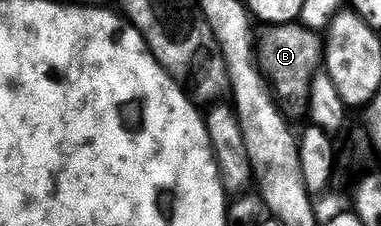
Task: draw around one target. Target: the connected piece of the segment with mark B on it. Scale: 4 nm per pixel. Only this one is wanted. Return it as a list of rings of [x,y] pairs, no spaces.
[[[287,22],[284,26],[268,25],[263,35],[257,38],[257,65],[264,78],[267,79],[271,93],[274,94],[279,109],[287,115],[288,119],[296,120],[308,113],[311,104],[311,81],[320,73],[325,62],[325,38],[317,29],[311,29],[302,24]]]

